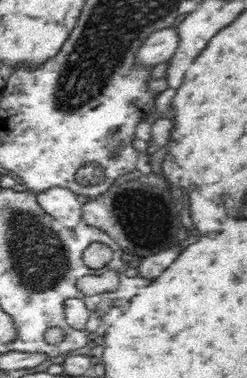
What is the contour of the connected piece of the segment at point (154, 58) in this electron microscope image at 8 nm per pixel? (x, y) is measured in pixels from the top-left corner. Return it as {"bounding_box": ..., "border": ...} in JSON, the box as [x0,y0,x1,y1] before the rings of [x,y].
{"bounding_box":[137,27,181,66],"border":[[[177,27],[158,30],[147,38],[143,48],[137,54],[137,61],[153,66],[171,61],[179,48],[179,42],[181,42],[181,33]]]}

